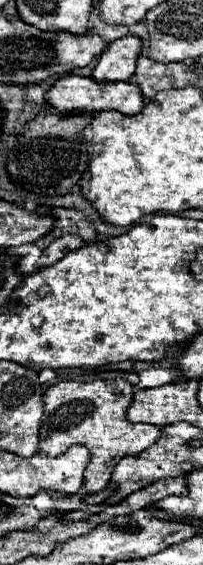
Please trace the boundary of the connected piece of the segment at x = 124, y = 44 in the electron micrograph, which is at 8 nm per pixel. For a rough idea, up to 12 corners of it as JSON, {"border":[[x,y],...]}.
{"border":[[141,40],[111,42],[93,68],[97,82],[127,82],[137,66]]}

